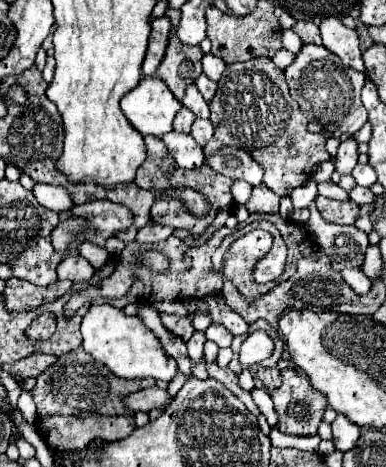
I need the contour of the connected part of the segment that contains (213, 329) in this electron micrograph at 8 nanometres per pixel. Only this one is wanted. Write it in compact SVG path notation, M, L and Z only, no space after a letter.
M218 322L210 324L210 328L206 330L206 338L212 340L212 342L216 342L220 348L230 346L230 342L232 342L232 334L222 324L218 324Z

